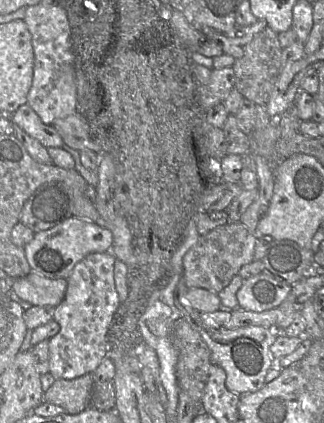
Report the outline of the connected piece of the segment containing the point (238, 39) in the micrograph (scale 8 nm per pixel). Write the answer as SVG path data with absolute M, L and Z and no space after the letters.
M257 20L255 24L249 26L237 26L227 33L220 33L212 28L203 27L200 30L207 38L218 44L223 53L235 59L243 56L243 46L249 43L255 34L267 27L265 20Z

